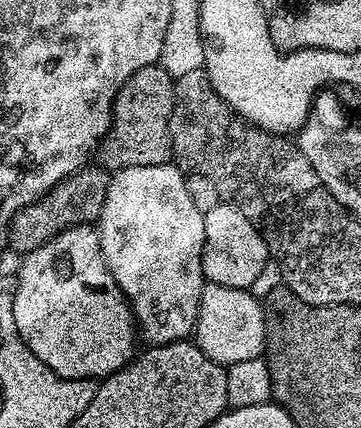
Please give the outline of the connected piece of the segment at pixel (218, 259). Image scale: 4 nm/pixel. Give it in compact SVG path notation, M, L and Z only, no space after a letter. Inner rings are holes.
M231 204L210 208L210 212L204 214L204 227L206 240L202 252L202 268L205 279L213 286L249 289L262 272L263 266L270 261L268 245L264 243L258 227Z

